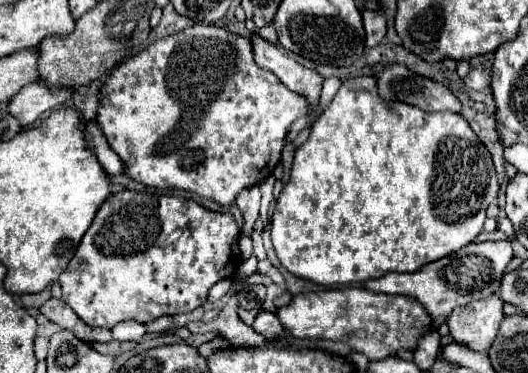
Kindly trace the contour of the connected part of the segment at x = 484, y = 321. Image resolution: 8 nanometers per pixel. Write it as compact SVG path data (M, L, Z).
M498 295L458 307L448 317L450 335L456 343L470 347L476 353L488 353L498 335L504 301Z

